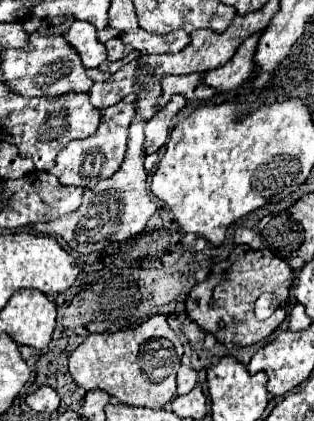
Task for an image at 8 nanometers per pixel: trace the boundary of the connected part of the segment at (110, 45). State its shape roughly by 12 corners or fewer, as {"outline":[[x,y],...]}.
{"outline":[[120,38],[106,42],[108,60],[122,60],[132,46]]}

